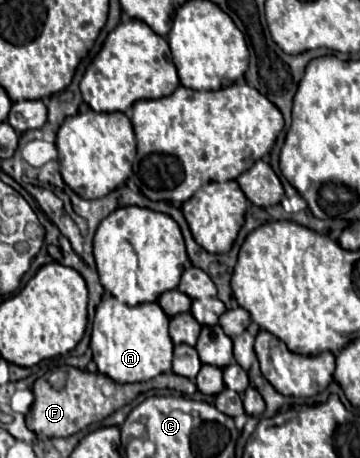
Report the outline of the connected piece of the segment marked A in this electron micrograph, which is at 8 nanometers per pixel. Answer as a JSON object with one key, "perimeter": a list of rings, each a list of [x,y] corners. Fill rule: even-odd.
{"perimeter":[[[105,297],[97,305],[93,329],[91,329],[91,351],[93,361],[97,363],[97,369],[111,377],[117,383],[139,383],[149,381],[161,373],[171,371],[171,357],[173,357],[173,341],[169,337],[169,317],[157,303],[141,303],[141,305],[125,305],[119,303],[115,297]]]}

